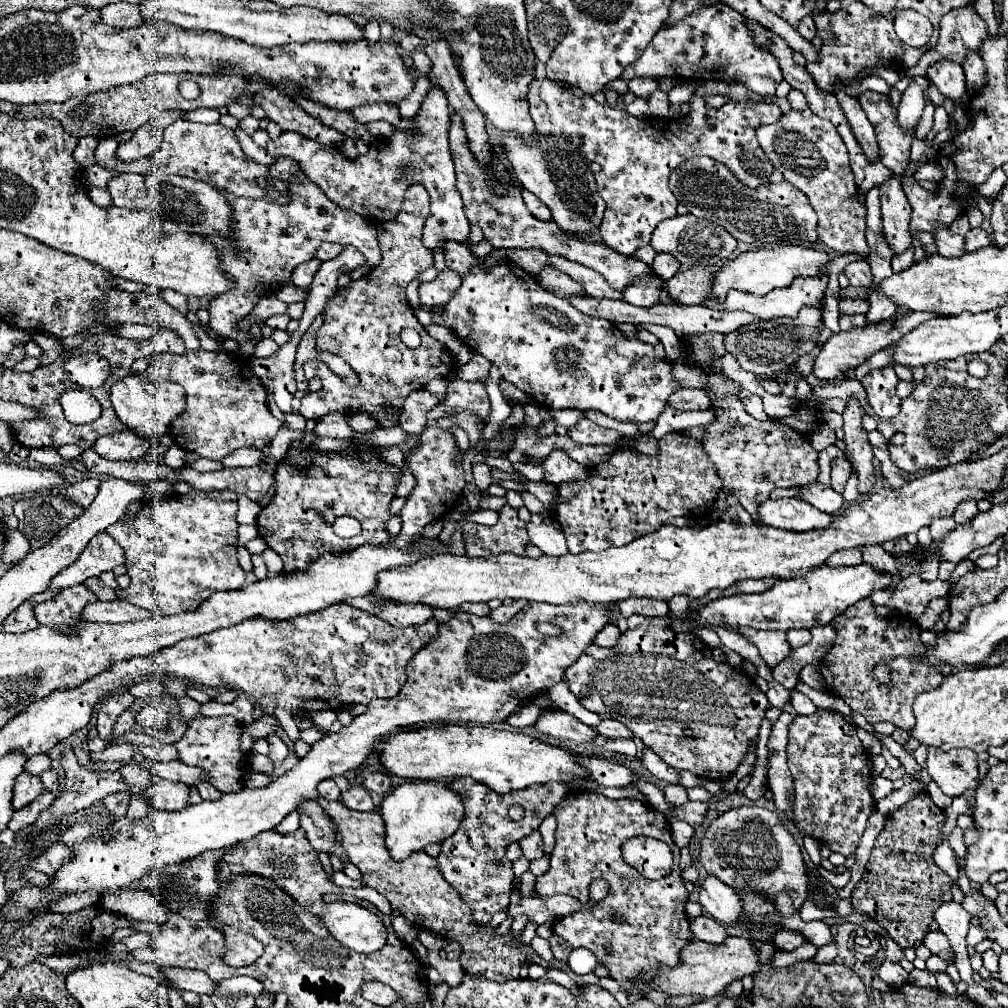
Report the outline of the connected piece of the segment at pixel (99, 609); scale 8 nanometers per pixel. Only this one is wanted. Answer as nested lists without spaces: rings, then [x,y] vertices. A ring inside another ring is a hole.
[[[117,599],[111,603],[95,601],[83,609],[85,621],[99,621],[99,623],[127,623],[127,621],[141,621],[147,619],[151,611],[135,607],[125,599]]]

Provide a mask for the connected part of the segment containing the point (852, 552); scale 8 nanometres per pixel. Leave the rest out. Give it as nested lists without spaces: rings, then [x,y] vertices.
[[[855,547],[855,549],[843,549],[843,551],[837,551],[837,553],[833,553],[831,557],[829,557],[829,561],[827,561],[827,565],[829,567],[837,567],[837,565],[857,565],[857,563],[861,563],[863,559],[861,559],[861,551]]]

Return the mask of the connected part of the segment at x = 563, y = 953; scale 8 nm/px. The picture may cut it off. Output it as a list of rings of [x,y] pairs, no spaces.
[[[551,935],[549,937],[549,945],[551,945],[551,951],[553,951],[553,957],[555,959],[559,959],[559,961],[567,961],[567,957],[569,957],[569,953],[573,951],[559,935]]]

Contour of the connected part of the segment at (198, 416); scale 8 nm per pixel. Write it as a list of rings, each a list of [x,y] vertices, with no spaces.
[[[203,349],[183,355],[159,353],[151,357],[151,363],[141,377],[155,383],[175,381],[185,387],[187,413],[177,417],[171,425],[171,435],[181,449],[193,451],[199,457],[221,461],[241,447],[263,449],[281,427],[281,421],[275,419],[267,407],[267,391],[253,373],[251,361],[245,361],[239,353]]]

